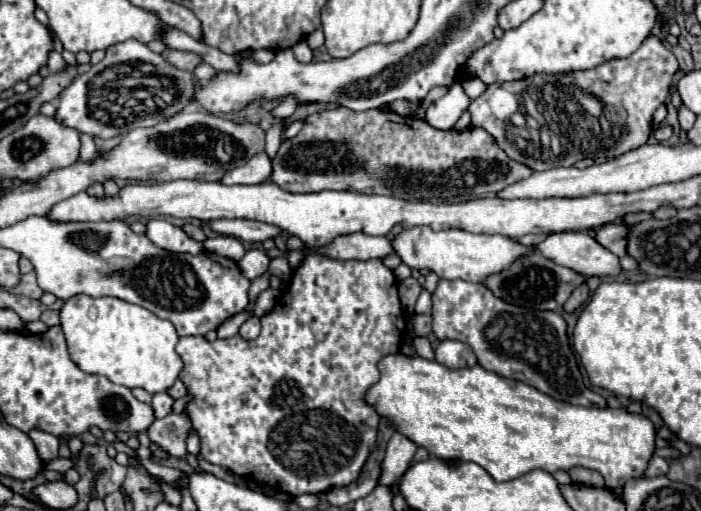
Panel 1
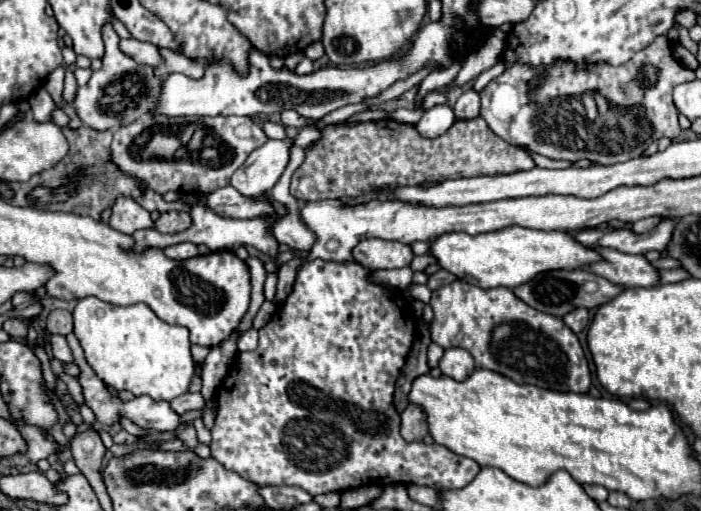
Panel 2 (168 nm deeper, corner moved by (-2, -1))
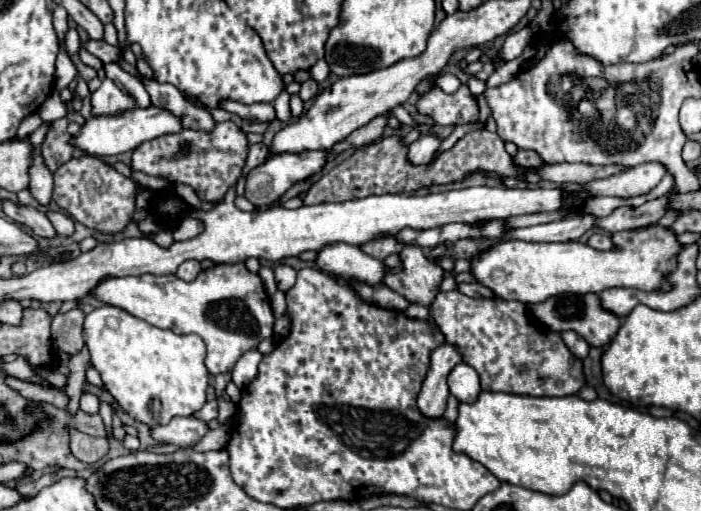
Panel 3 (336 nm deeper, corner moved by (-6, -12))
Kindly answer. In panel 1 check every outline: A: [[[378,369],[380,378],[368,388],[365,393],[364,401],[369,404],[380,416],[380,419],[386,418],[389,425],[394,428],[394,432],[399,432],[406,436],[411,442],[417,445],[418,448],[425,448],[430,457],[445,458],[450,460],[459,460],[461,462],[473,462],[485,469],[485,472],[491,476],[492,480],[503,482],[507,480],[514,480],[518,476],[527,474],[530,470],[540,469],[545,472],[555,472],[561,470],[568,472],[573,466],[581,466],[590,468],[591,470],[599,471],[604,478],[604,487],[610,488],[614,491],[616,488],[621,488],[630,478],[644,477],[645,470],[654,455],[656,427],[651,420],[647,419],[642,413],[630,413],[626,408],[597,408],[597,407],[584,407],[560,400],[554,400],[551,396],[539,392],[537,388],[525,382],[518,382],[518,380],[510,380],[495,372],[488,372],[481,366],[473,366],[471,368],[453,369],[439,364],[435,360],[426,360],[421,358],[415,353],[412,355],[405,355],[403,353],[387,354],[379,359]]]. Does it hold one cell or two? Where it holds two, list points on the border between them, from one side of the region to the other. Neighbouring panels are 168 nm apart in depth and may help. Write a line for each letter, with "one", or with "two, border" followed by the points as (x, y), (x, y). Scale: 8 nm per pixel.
A: one

